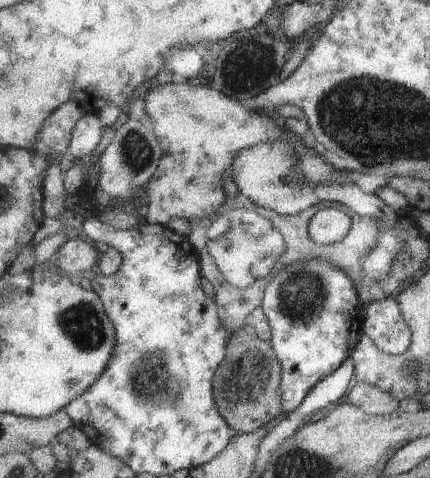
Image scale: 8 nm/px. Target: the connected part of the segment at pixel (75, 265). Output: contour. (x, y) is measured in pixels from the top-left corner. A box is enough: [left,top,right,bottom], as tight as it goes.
[56,235,99,277]

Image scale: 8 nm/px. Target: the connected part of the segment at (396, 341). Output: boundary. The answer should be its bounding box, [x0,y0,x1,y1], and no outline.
[363,298,413,357]

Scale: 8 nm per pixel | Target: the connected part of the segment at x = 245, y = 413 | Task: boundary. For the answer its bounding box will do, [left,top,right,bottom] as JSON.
[214,324,283,434]

